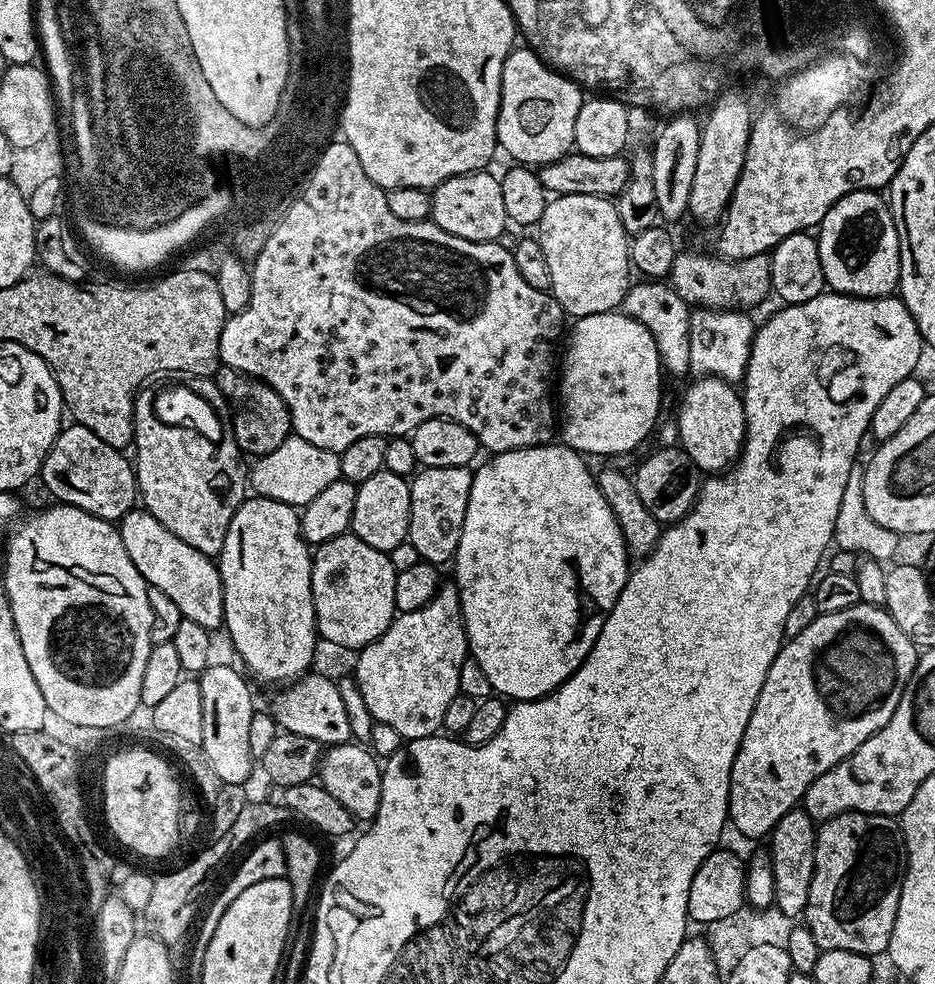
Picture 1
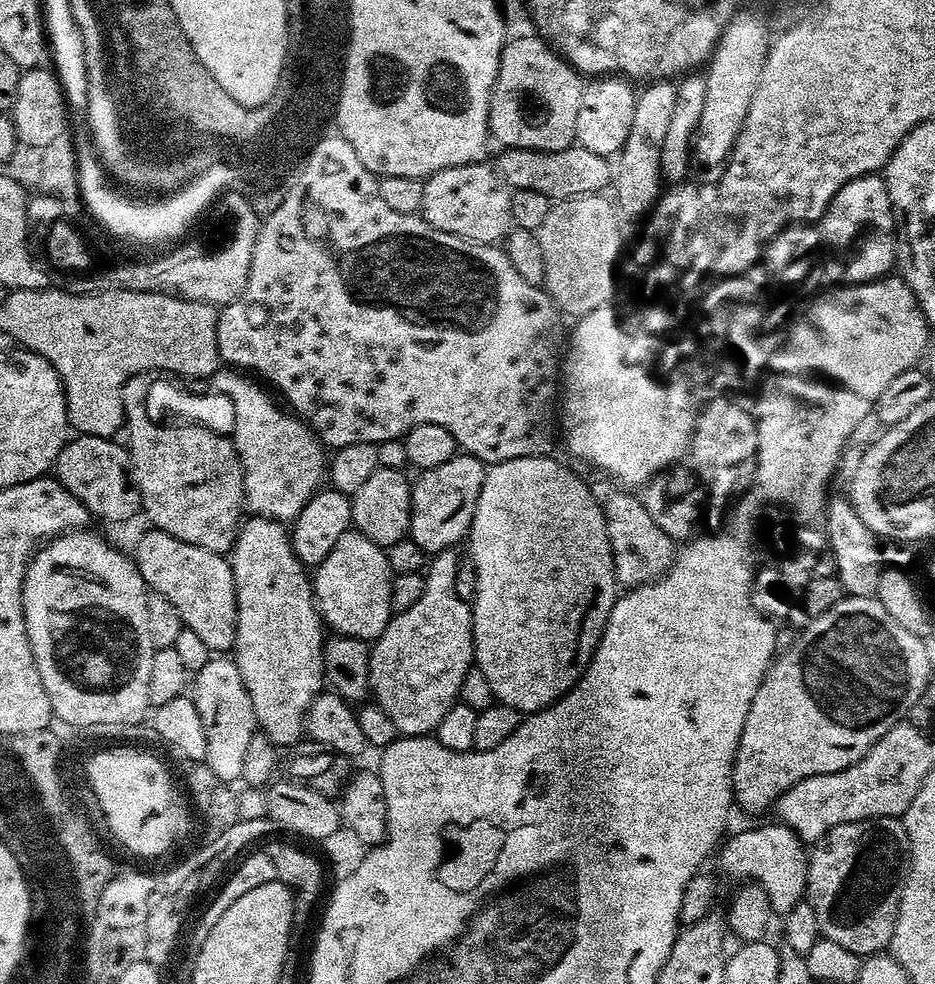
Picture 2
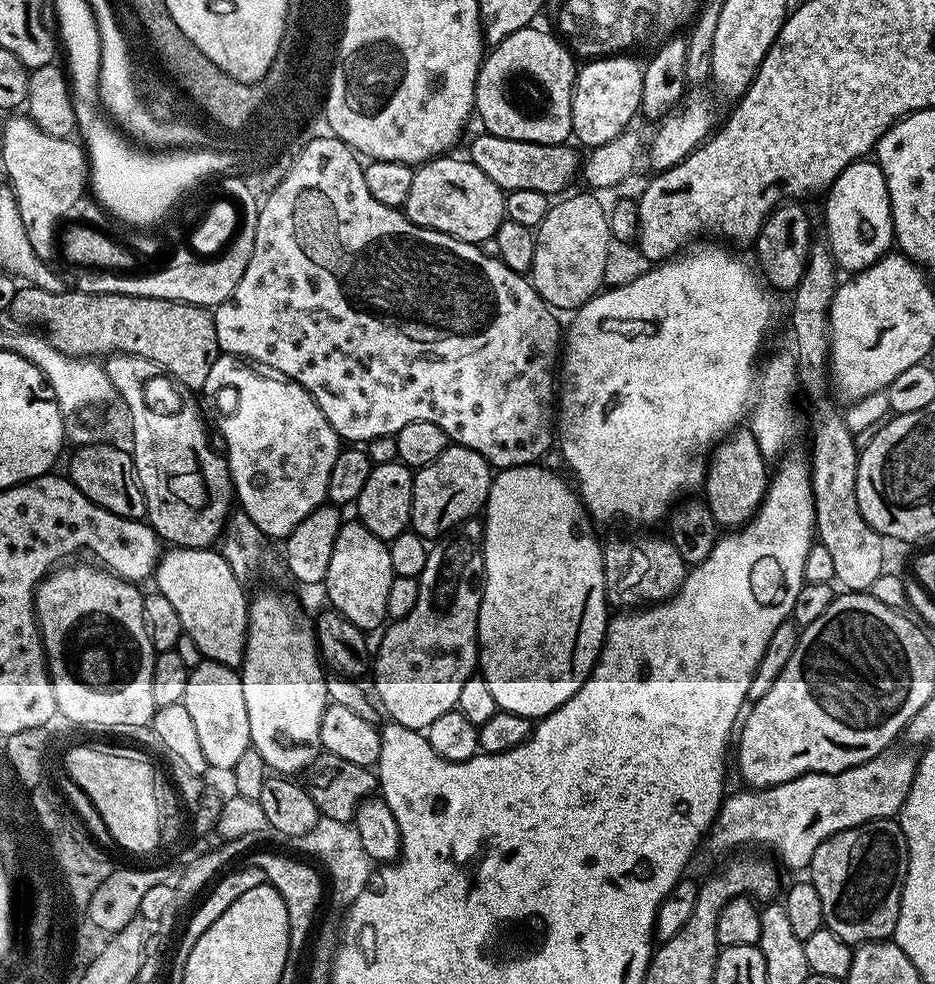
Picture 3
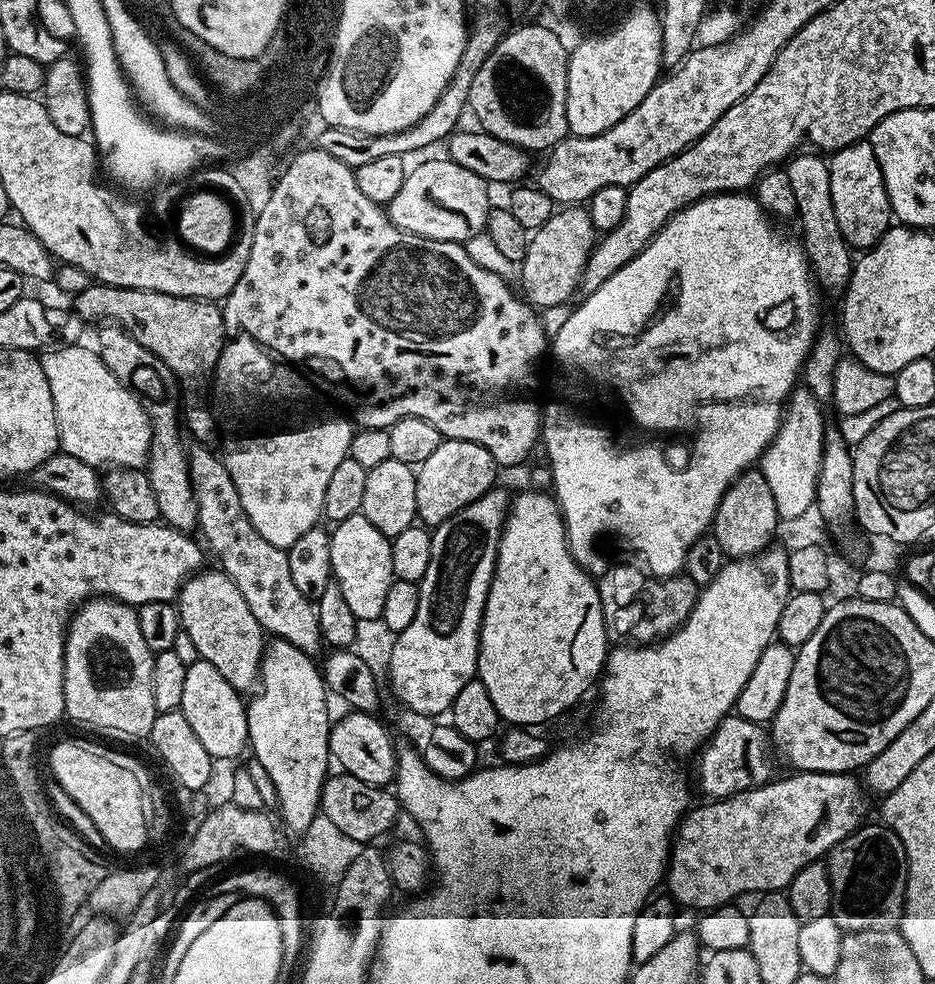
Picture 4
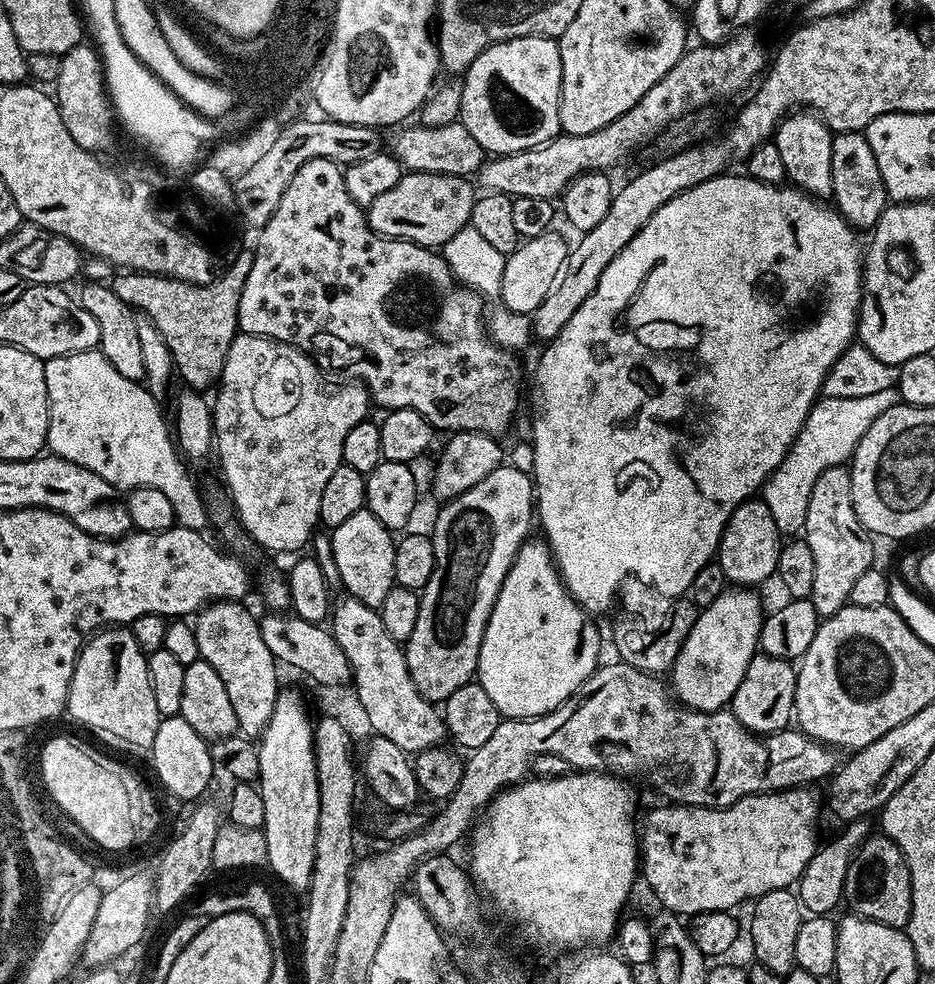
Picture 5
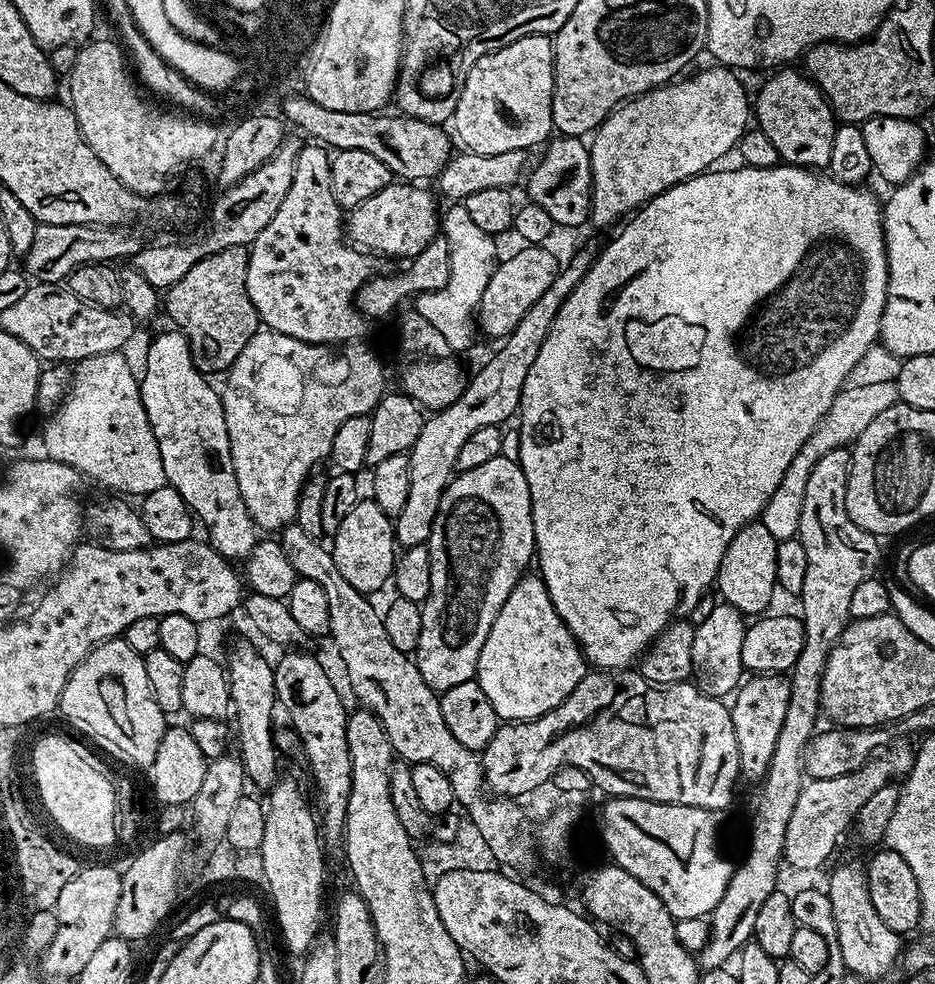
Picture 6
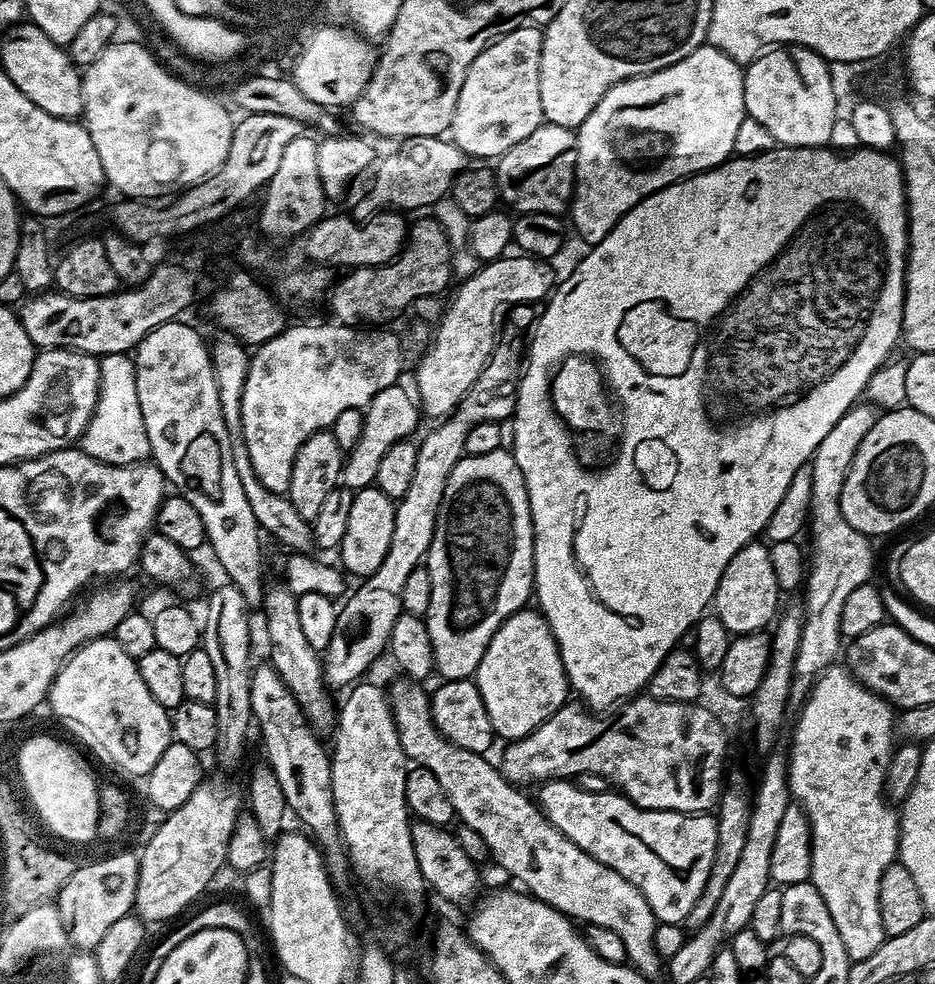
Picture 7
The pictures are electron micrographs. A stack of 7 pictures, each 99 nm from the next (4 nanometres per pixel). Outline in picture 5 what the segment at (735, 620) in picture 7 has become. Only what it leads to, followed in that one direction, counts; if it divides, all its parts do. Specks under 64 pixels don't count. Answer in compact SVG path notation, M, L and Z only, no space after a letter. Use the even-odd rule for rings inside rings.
M762 498L742 502L734 510L734 514L730 514L720 539L718 563L724 571L725 581L732 586L756 586L752 584L773 579L781 547L782 534L778 526L774 526L774 518L766 507L766 502Z

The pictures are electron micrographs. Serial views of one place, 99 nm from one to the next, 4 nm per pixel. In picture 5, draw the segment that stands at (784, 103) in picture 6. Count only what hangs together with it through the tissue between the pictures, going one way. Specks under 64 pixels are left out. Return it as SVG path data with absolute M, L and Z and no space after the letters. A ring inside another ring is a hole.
M792 110L776 125L774 143L778 146L778 155L782 158L782 166L786 166L786 177L801 192L817 198L828 198L833 195L834 186L833 167L831 158L834 157L831 150L833 131L811 110Z

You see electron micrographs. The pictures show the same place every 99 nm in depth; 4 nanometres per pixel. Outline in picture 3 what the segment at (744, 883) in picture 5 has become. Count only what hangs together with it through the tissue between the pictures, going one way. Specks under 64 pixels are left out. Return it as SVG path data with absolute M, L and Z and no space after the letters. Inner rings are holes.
M889 750L841 772L808 772L778 786L725 795L712 826L710 844L712 840L714 851L728 853L747 849L747 844L761 844L780 855L781 865L807 869L814 850L826 838L871 820L895 817L910 794L917 763L915 755Z

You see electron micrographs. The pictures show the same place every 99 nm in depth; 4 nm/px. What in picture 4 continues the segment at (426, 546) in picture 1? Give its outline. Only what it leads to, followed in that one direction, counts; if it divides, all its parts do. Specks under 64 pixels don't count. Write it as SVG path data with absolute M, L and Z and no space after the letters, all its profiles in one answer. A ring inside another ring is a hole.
M441 439L438 450L426 458L415 469L416 514L419 523L424 526L435 526L446 522L458 510L470 506L482 494L486 494L497 483L496 472L498 465L496 459L486 450L486 446L478 446L478 442L462 442L461 440Z

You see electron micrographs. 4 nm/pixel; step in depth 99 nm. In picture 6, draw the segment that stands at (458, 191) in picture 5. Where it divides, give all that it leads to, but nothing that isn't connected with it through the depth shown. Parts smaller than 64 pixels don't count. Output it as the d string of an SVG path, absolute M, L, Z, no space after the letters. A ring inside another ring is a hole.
M416 182L387 184L374 198L366 198L346 216L346 236L355 247L369 253L381 252L384 256L411 258L422 254L438 234L437 197L427 192L427 187Z

